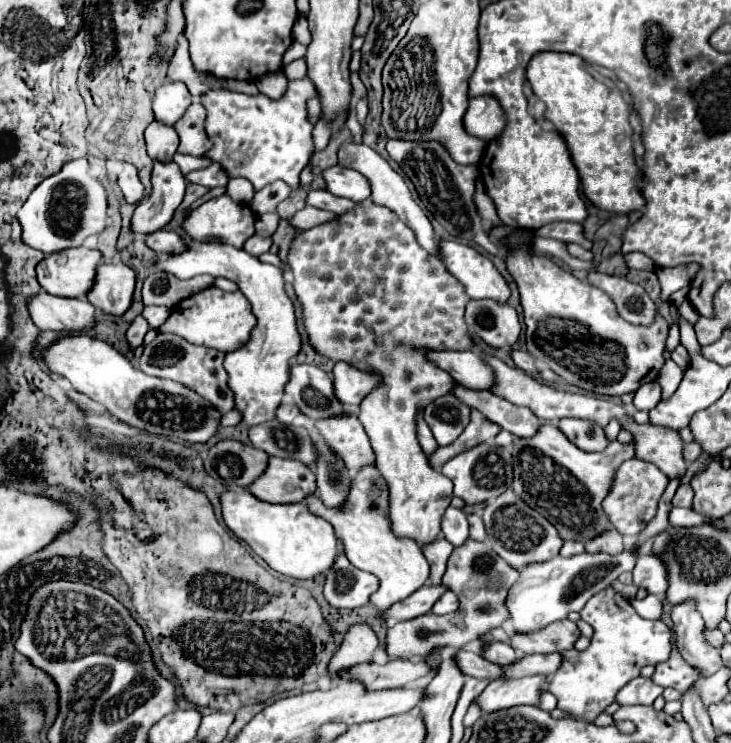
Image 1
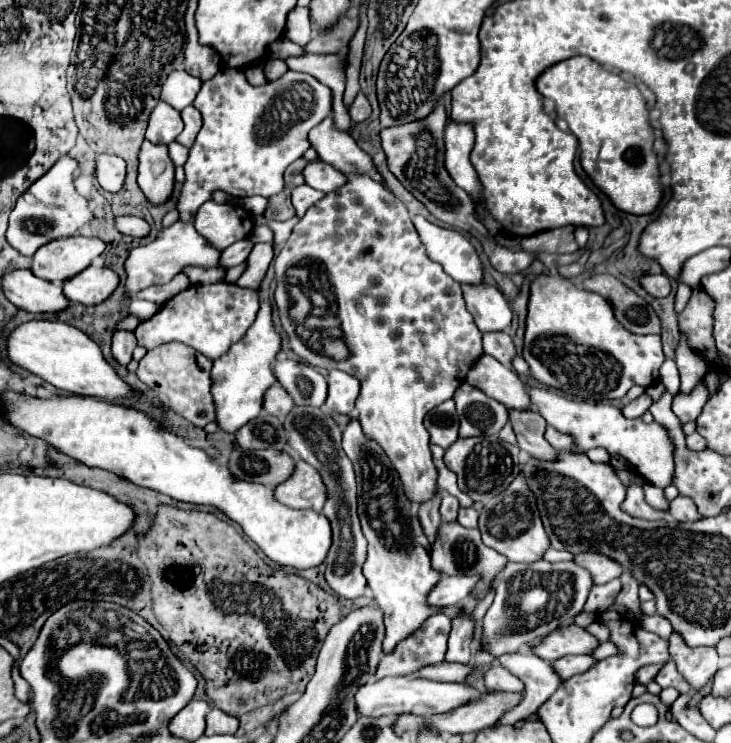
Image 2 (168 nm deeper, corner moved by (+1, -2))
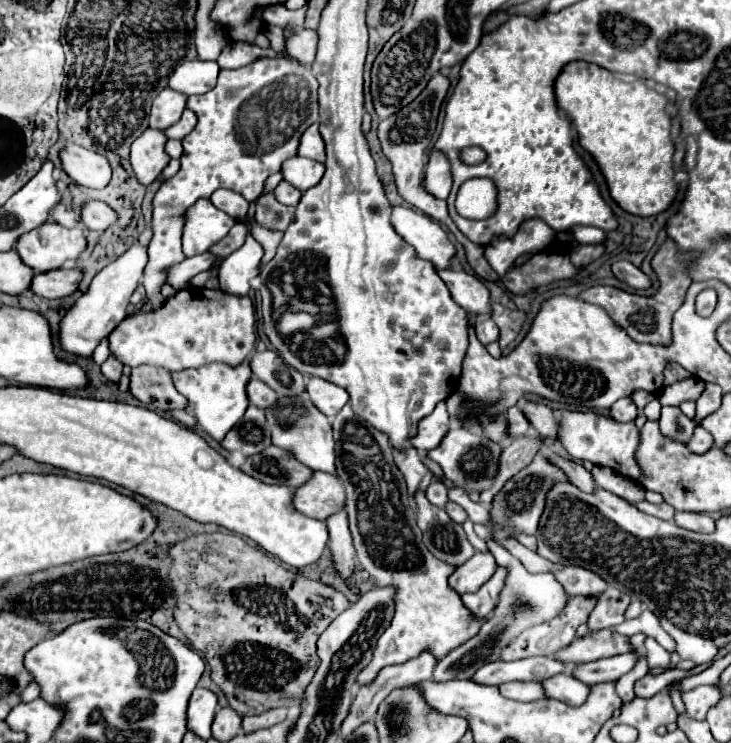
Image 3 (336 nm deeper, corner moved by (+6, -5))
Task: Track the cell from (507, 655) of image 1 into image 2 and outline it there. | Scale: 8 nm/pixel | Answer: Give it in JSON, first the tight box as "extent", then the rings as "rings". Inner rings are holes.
{"extent":[494,653,563,726],"rings":[[[533,653],[503,655],[499,657],[499,663],[525,683],[525,695],[523,701],[505,713],[494,726],[511,725],[519,719],[529,719],[529,715],[535,713],[537,707],[545,703],[563,681],[549,661],[543,661]]]}

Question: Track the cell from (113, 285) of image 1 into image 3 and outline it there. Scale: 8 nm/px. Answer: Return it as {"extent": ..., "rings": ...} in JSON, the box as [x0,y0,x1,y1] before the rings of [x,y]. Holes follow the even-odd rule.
{"extent":[32,268,84,298],"rings":[[[58,268],[56,272],[44,272],[36,274],[32,282],[32,292],[42,296],[42,298],[66,298],[74,294],[82,282],[84,272],[80,268],[64,270]]]}

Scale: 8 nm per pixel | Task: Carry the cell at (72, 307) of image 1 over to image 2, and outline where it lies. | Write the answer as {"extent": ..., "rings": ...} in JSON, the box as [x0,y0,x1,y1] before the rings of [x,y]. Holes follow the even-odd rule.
{"extent":[3,269,69,313],"rings":[[[13,269],[3,279],[3,293],[15,305],[29,313],[57,313],[69,305],[61,285],[41,281],[29,269]]]}

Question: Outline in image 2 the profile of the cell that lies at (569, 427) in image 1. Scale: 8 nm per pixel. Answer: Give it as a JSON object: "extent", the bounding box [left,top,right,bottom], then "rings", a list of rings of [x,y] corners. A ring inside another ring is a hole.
{"extent":[545,425,575,451],"rings":[[[547,425],[547,429],[545,429],[545,439],[547,439],[549,445],[551,445],[553,449],[557,449],[557,451],[569,451],[571,447],[575,447],[575,443],[573,443],[573,439],[571,439],[569,435],[563,435],[563,433],[559,433],[557,429],[553,429],[553,427],[549,427],[549,425]]]}

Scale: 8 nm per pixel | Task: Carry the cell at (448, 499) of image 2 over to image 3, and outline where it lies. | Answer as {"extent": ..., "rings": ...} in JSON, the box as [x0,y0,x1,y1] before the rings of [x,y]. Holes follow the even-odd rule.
{"extent":[426,480,448,508],"rings":[[[432,480],[432,484],[428,486],[428,490],[426,490],[426,498],[434,504],[434,506],[438,506],[438,508],[444,508],[446,504],[448,504],[448,496],[446,496],[446,486],[442,484],[442,482],[436,482],[436,480]]]}

